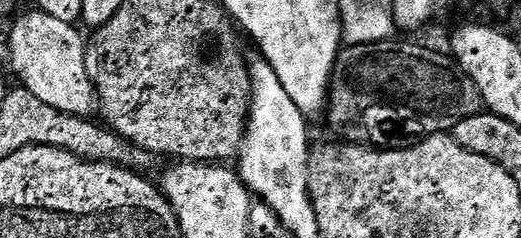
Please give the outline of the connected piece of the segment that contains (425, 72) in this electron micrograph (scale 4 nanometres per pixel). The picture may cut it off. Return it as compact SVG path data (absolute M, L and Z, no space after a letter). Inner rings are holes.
M375 42L361 46L345 45L332 69L330 101L326 107L328 122L341 134L341 139L365 148L404 150L432 134L451 132L462 120L485 109L482 96L470 76L455 58L416 42Z

